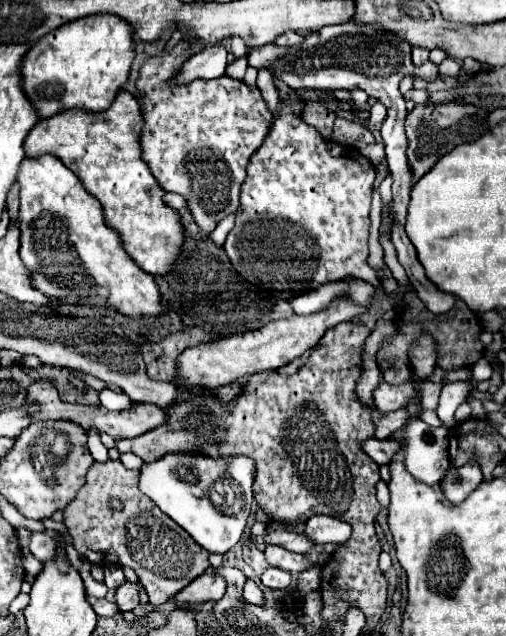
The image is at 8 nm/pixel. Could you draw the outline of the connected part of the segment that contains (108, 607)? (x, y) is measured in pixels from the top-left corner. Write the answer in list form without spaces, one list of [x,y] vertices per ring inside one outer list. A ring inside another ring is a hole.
[[[88,598],[88,602],[90,602],[90,606],[94,608],[94,612],[98,616],[114,616],[118,612],[116,604],[106,600],[106,598]]]

